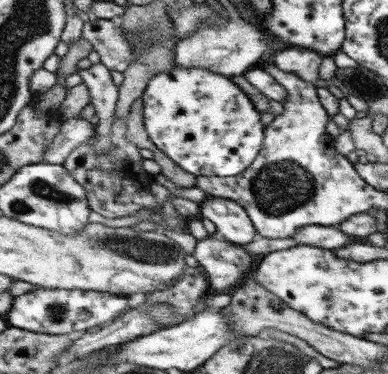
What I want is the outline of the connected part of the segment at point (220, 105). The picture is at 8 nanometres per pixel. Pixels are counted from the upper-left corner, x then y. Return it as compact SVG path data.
M172 68L156 73L146 83L142 100L142 124L150 142L174 164L194 177L234 177L248 168L260 152L263 126L250 99L229 79L201 68Z

